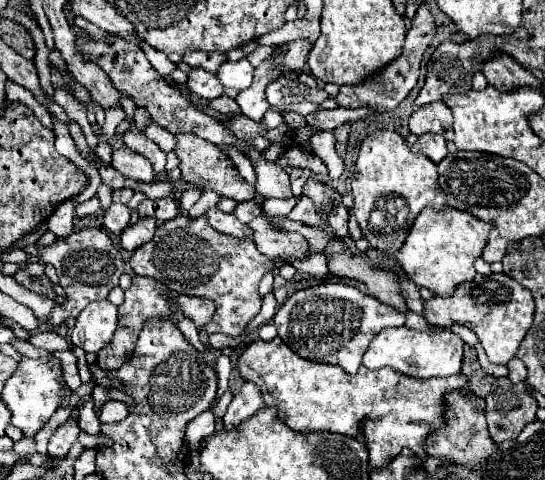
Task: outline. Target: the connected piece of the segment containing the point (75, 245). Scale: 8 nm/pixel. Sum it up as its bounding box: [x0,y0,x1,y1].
[39,228,123,326]

